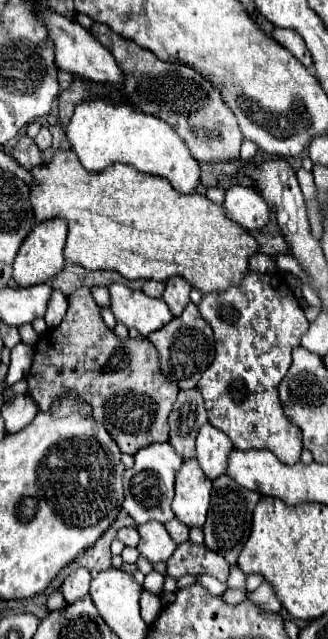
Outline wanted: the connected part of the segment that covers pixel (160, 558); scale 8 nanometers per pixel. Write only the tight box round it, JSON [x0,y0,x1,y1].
[138,520,176,564]

